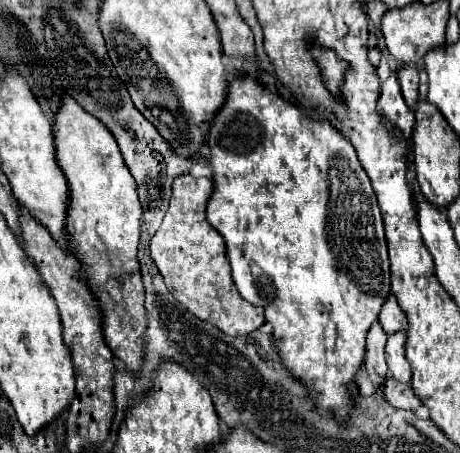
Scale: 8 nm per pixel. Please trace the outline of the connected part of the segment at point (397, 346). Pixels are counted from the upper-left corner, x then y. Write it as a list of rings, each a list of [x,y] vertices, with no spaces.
[[[397,332],[389,336],[387,346],[385,346],[389,372],[399,382],[411,382],[411,368],[405,358],[405,340],[407,340],[405,332]]]

